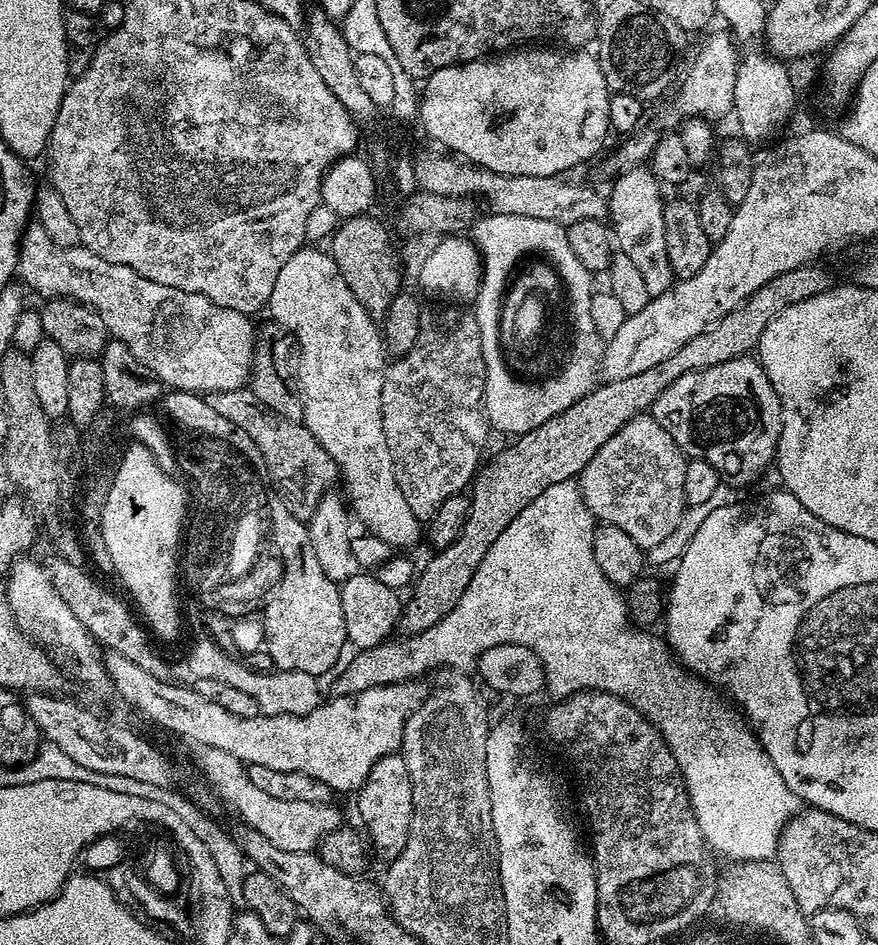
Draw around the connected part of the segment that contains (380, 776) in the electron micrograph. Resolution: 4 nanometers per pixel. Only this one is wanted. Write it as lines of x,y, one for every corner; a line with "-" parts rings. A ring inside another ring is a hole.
393,754
379,760
354,799
371,849
376,850
384,862
398,858
406,846
406,838
410,838
410,818
414,818
414,786
410,786
410,770
406,770
403,755

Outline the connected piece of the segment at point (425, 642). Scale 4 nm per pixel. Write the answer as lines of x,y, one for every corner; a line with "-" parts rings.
567,480
550,486
541,499
528,505
523,522
502,530
502,534
494,538
470,586
466,586
462,598
458,598
456,605
439,622
404,638
408,640
389,638
373,648
359,649
356,657
339,669
335,691
341,696
355,696
374,686
401,684
420,678
423,672
438,664
449,664
449,669
468,674
477,667
481,654
494,646
526,646
538,654
544,667
547,691
552,691
556,698
579,692
609,692
630,702
630,706
639,710
660,731
683,774
698,826
715,853
740,860
736,862
771,861
776,855
780,833
801,811
801,800
786,782
782,782
778,766
770,762
743,715
727,699
719,700
717,689
707,680
687,671
659,635
651,636
651,631
641,630
629,620
621,589
612,584
610,578
602,574
598,562
594,562
597,523
582,498
579,483

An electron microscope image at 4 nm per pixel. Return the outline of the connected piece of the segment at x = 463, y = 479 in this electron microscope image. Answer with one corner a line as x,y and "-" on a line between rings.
440,306
433,312
425,311
420,317
418,326
418,339
414,341
414,346
405,356
397,356
385,367
384,381
382,382
382,430
386,434
386,446
390,446
390,462
394,466
394,478
398,482
398,490
402,490
402,498
406,498
406,503
410,505
410,510
421,522
431,520
434,514
438,514
438,506
446,502
446,498
459,496
473,483
478,469
481,467
480,447
488,440
490,425
488,417
484,415
484,401
486,393
484,387
488,379
486,378
486,362
484,361
484,347
482,346
481,321
476,321
470,313
460,306

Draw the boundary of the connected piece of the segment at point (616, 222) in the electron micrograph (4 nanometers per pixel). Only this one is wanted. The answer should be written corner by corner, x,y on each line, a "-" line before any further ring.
637,166
625,168
615,177
612,193
607,193
610,213
610,231
615,247
642,273
649,298
662,294
672,287
674,277
670,266
670,257
666,254
666,222
664,221
665,197
660,197
662,185
656,179
651,167

